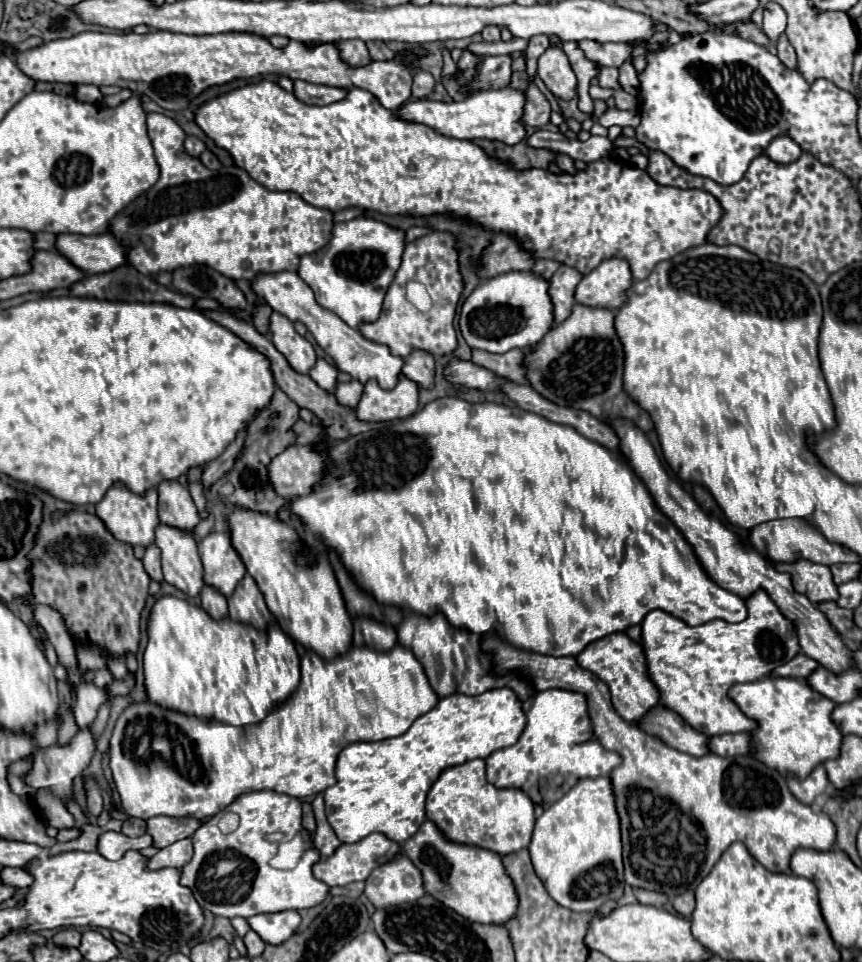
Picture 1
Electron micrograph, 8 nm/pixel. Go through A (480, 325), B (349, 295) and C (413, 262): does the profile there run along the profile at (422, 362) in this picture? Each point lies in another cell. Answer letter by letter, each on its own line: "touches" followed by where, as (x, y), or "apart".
A: apart
B: apart
C: touches (421, 349)

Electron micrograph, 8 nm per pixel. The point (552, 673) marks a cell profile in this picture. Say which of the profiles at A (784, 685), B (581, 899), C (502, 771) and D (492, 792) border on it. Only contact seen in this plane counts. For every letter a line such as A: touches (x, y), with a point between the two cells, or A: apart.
A: touches (768, 766)
B: touches (619, 828)
C: touches (589, 723)
D: apart

